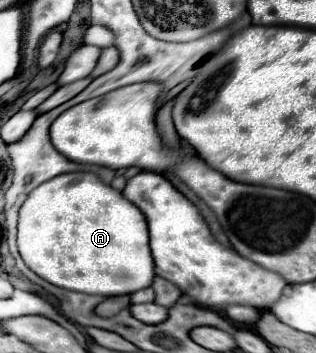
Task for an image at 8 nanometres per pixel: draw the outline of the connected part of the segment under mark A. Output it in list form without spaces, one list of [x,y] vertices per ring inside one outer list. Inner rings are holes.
[[[92,172],[60,174],[28,194],[18,216],[18,250],[24,264],[40,278],[74,292],[100,296],[132,294],[148,288],[156,278],[144,214],[134,204],[124,200],[118,190],[100,182],[100,178]]]

